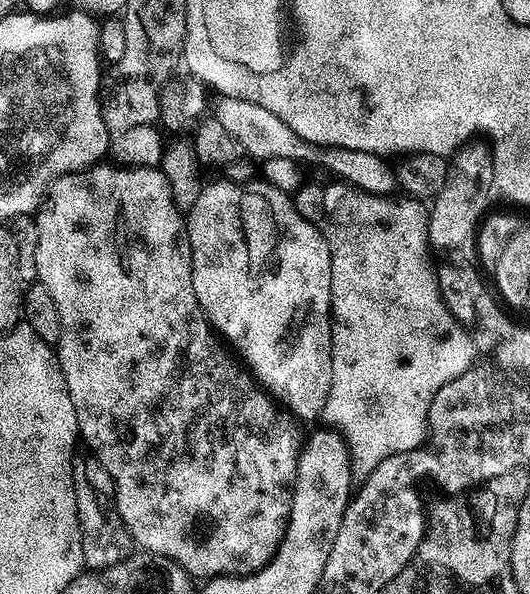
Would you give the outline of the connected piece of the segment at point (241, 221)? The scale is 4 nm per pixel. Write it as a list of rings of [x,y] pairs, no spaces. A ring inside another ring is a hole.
[[[219,177],[216,183],[207,183],[203,192],[197,197],[193,209],[186,216],[185,230],[191,246],[191,276],[193,277],[193,293],[197,293],[197,301],[207,322],[234,350],[238,358],[249,368],[256,380],[296,419],[318,420],[325,409],[325,397],[329,397],[329,389],[333,385],[333,361],[331,360],[331,246],[327,244],[326,234],[316,224],[305,221],[301,213],[297,213],[292,196],[288,192],[277,189],[272,183],[254,181],[234,183],[226,177]]]

